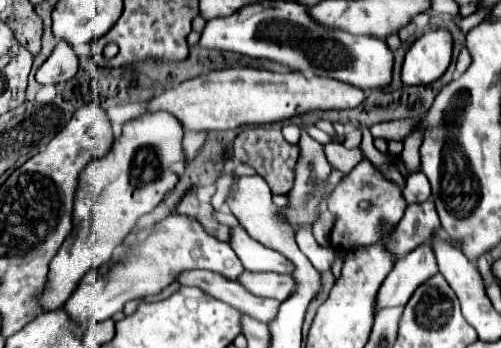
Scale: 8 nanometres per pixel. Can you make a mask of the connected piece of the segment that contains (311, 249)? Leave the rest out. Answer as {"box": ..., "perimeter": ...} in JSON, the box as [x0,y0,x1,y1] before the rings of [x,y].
{"box":[296,226,336,272],"perimeter":[[[300,226],[296,230],[296,242],[300,246],[300,250],[308,256],[308,260],[314,264],[314,268],[318,272],[326,272],[332,268],[336,254],[330,248],[322,248],[314,236],[312,236],[312,228],[310,226]]]}

